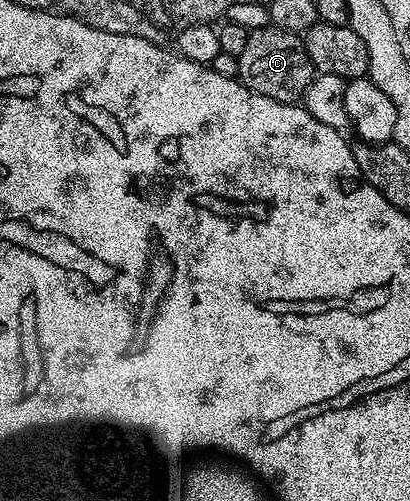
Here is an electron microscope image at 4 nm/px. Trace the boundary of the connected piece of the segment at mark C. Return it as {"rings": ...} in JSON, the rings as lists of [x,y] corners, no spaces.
{"rings":[[[267,27],[255,29],[248,35],[248,44],[237,57],[239,63],[238,80],[251,93],[259,93],[268,99],[287,103],[301,102],[306,88],[316,76],[313,63],[308,59],[306,42],[297,33]]]}

